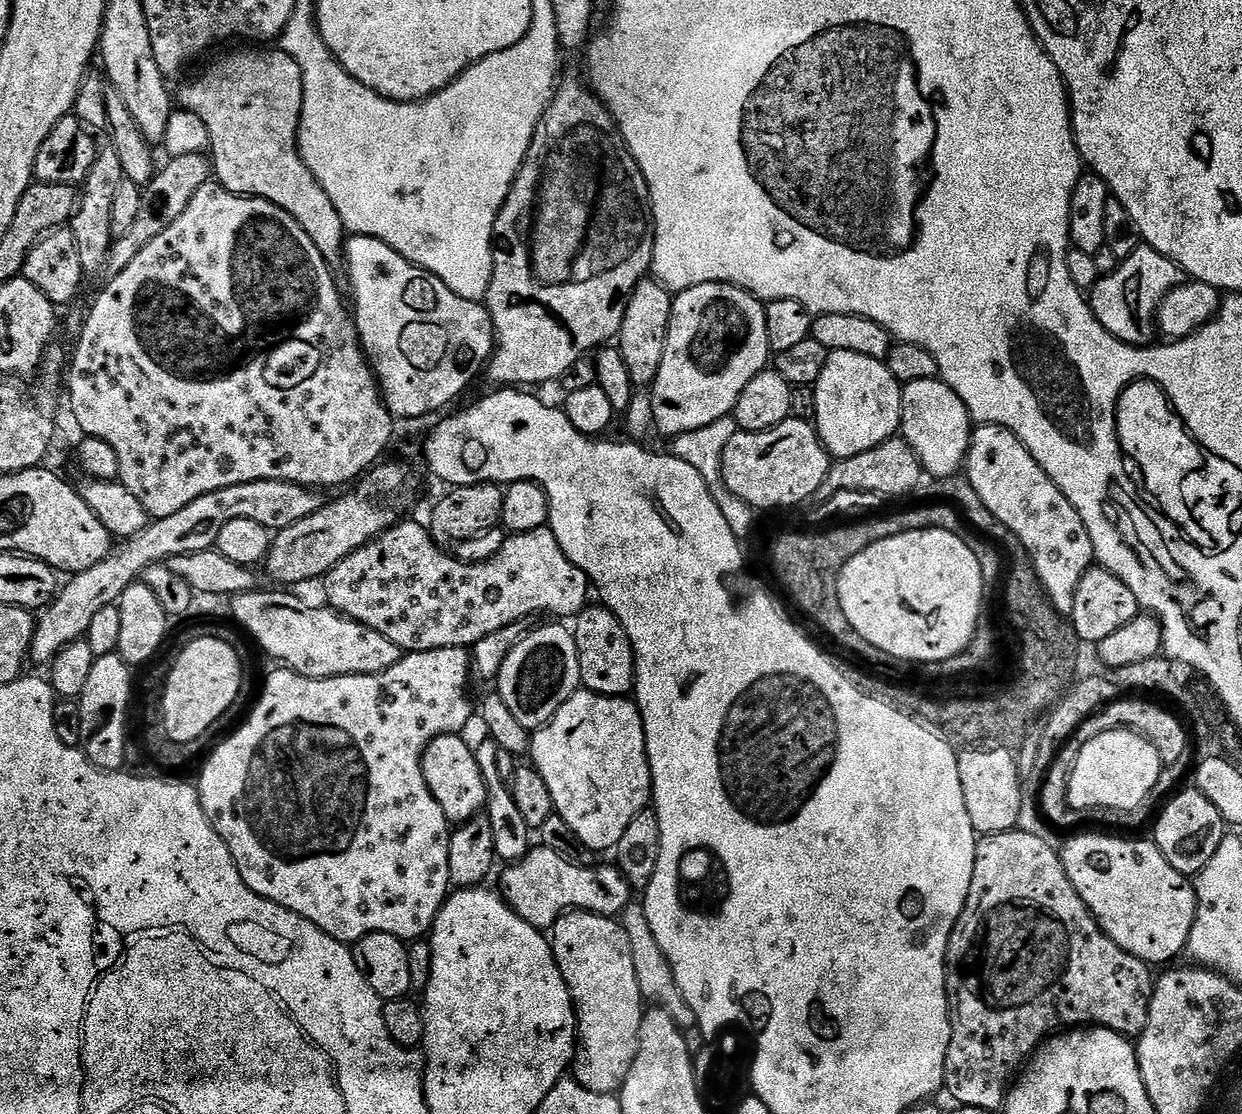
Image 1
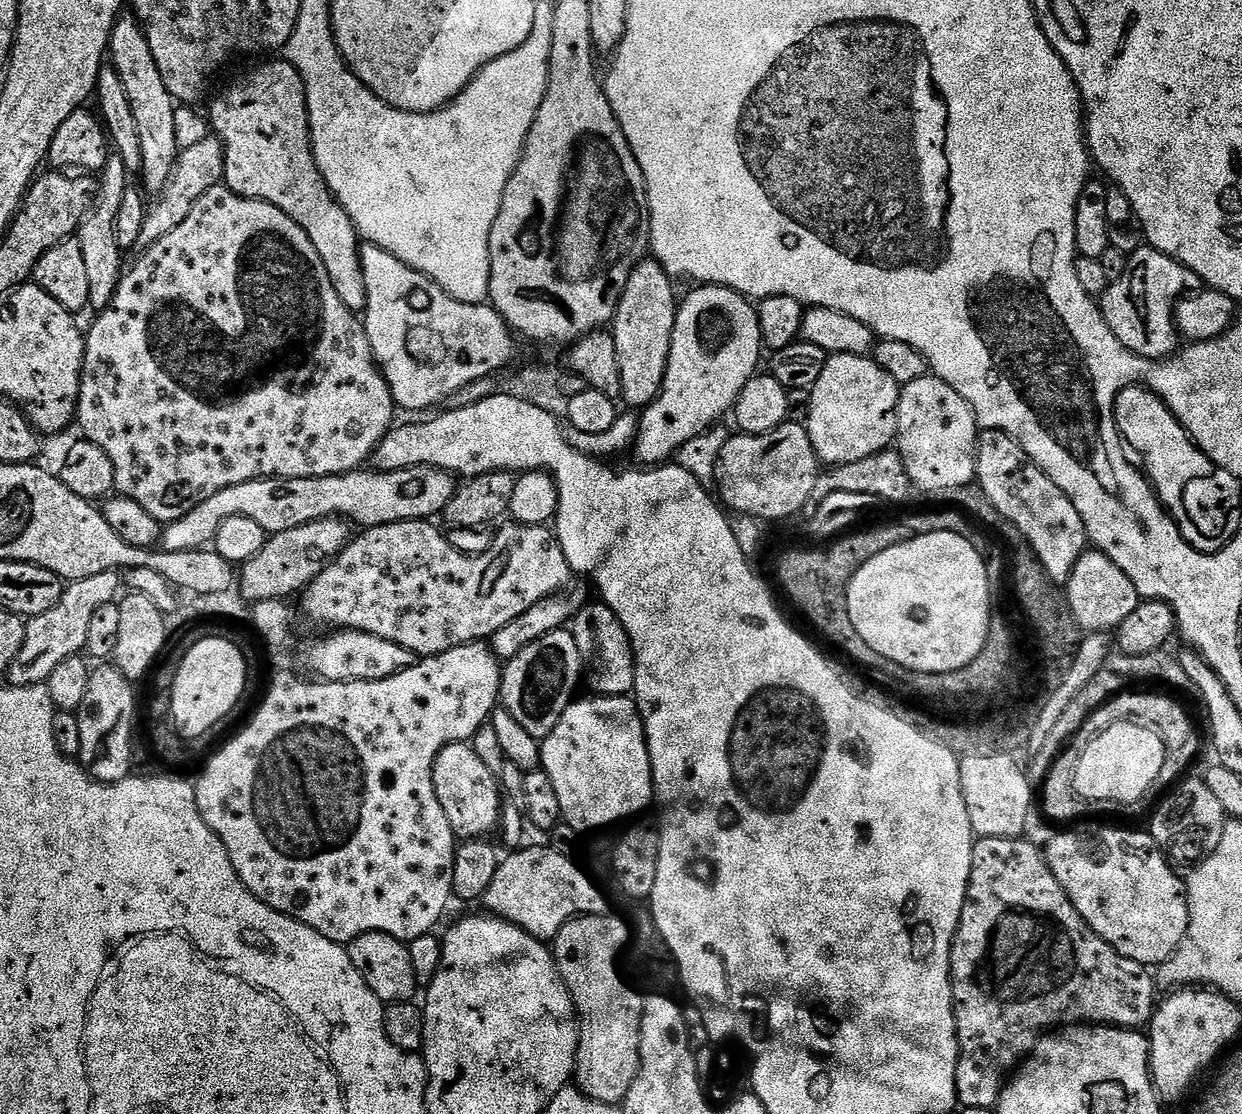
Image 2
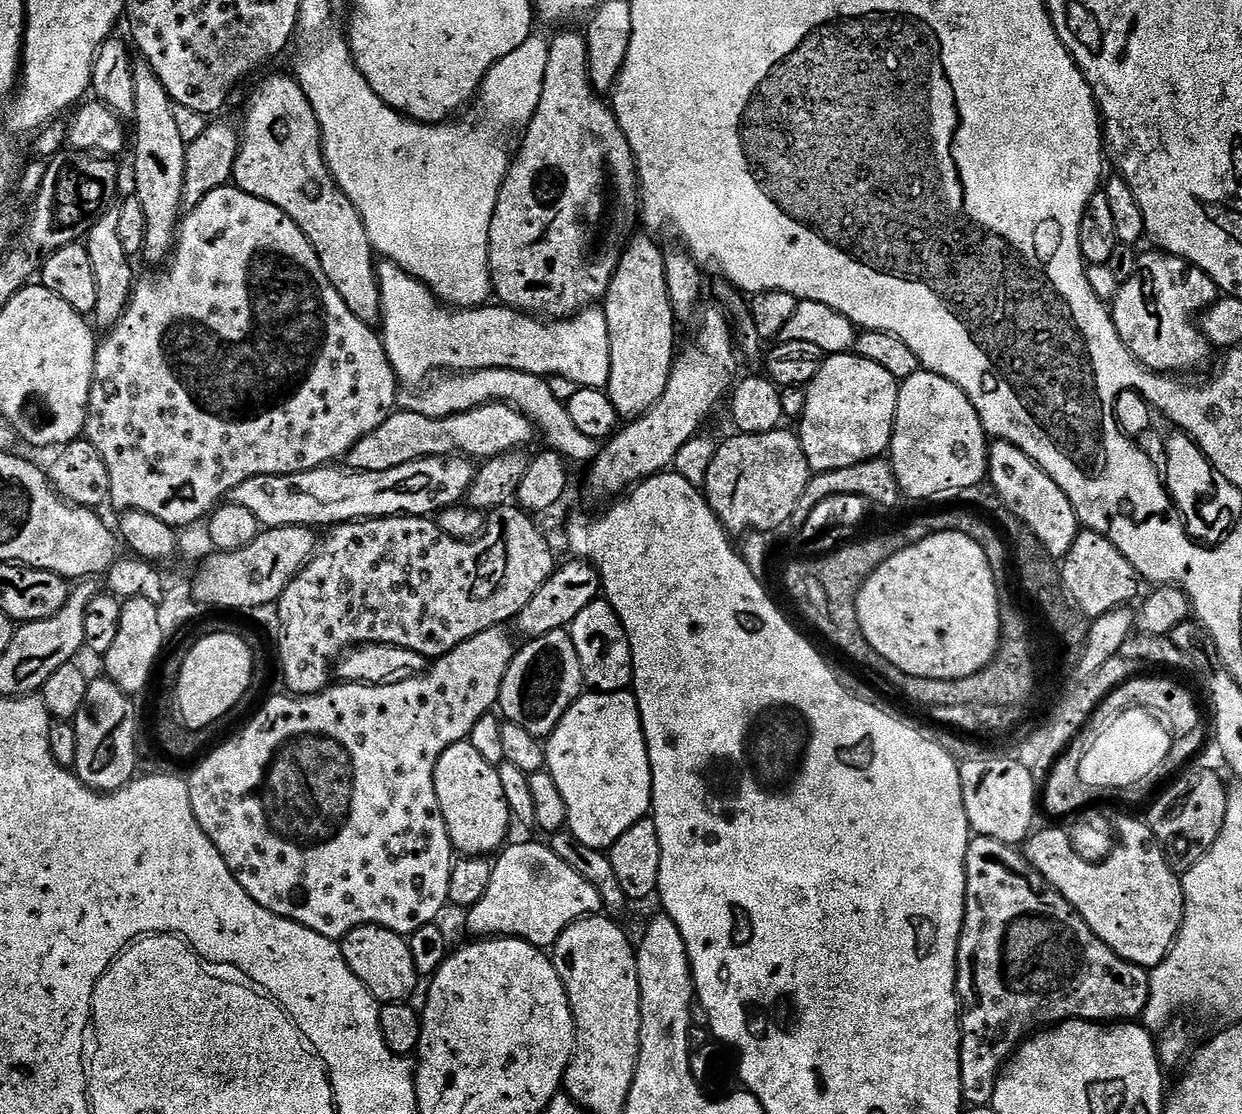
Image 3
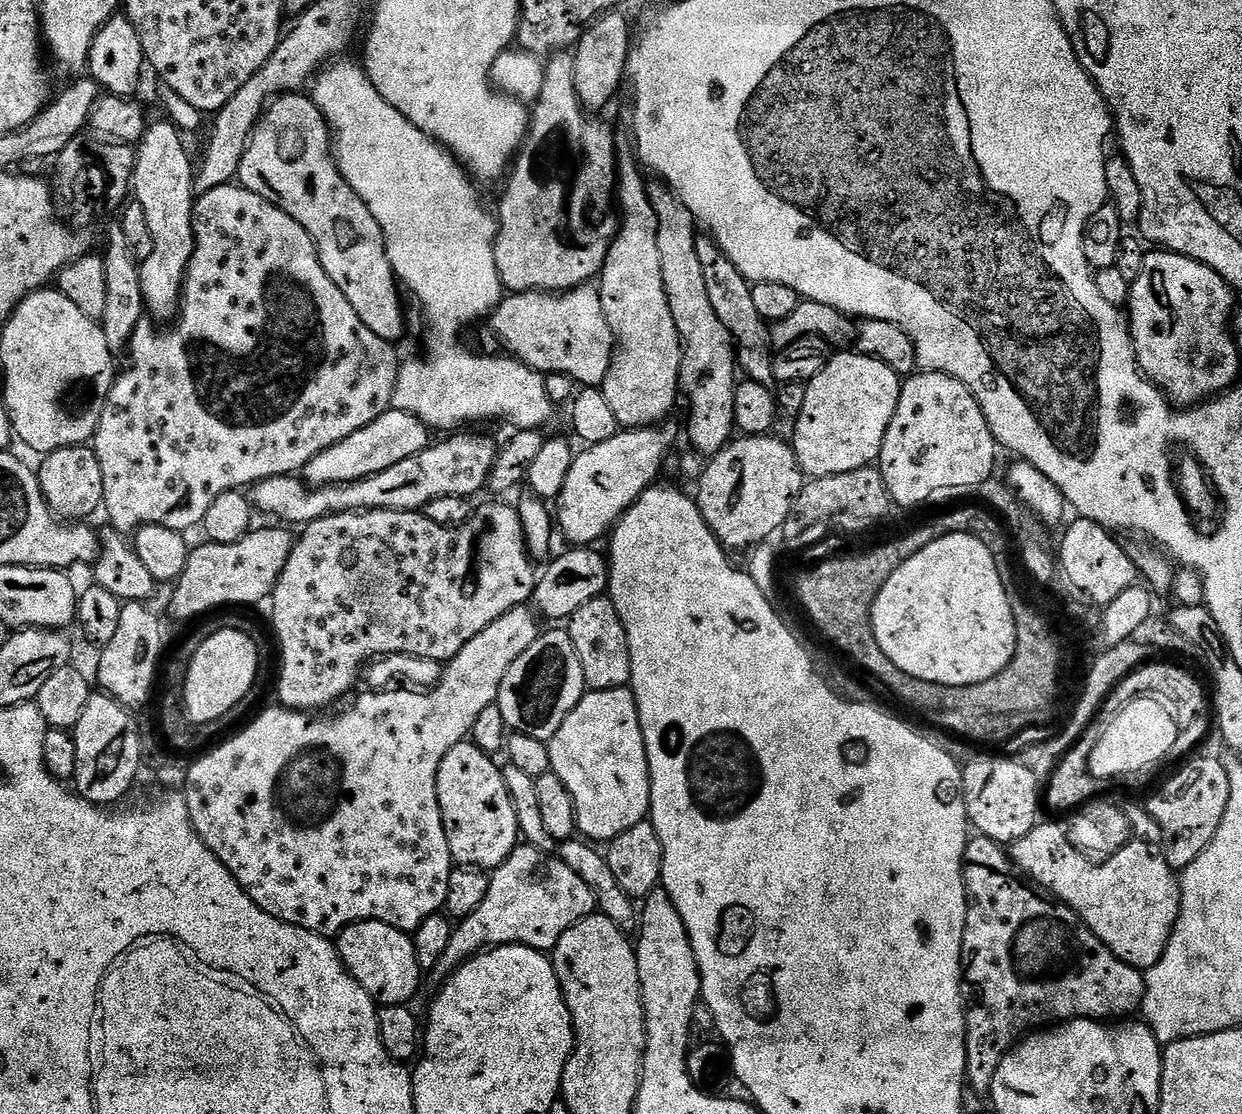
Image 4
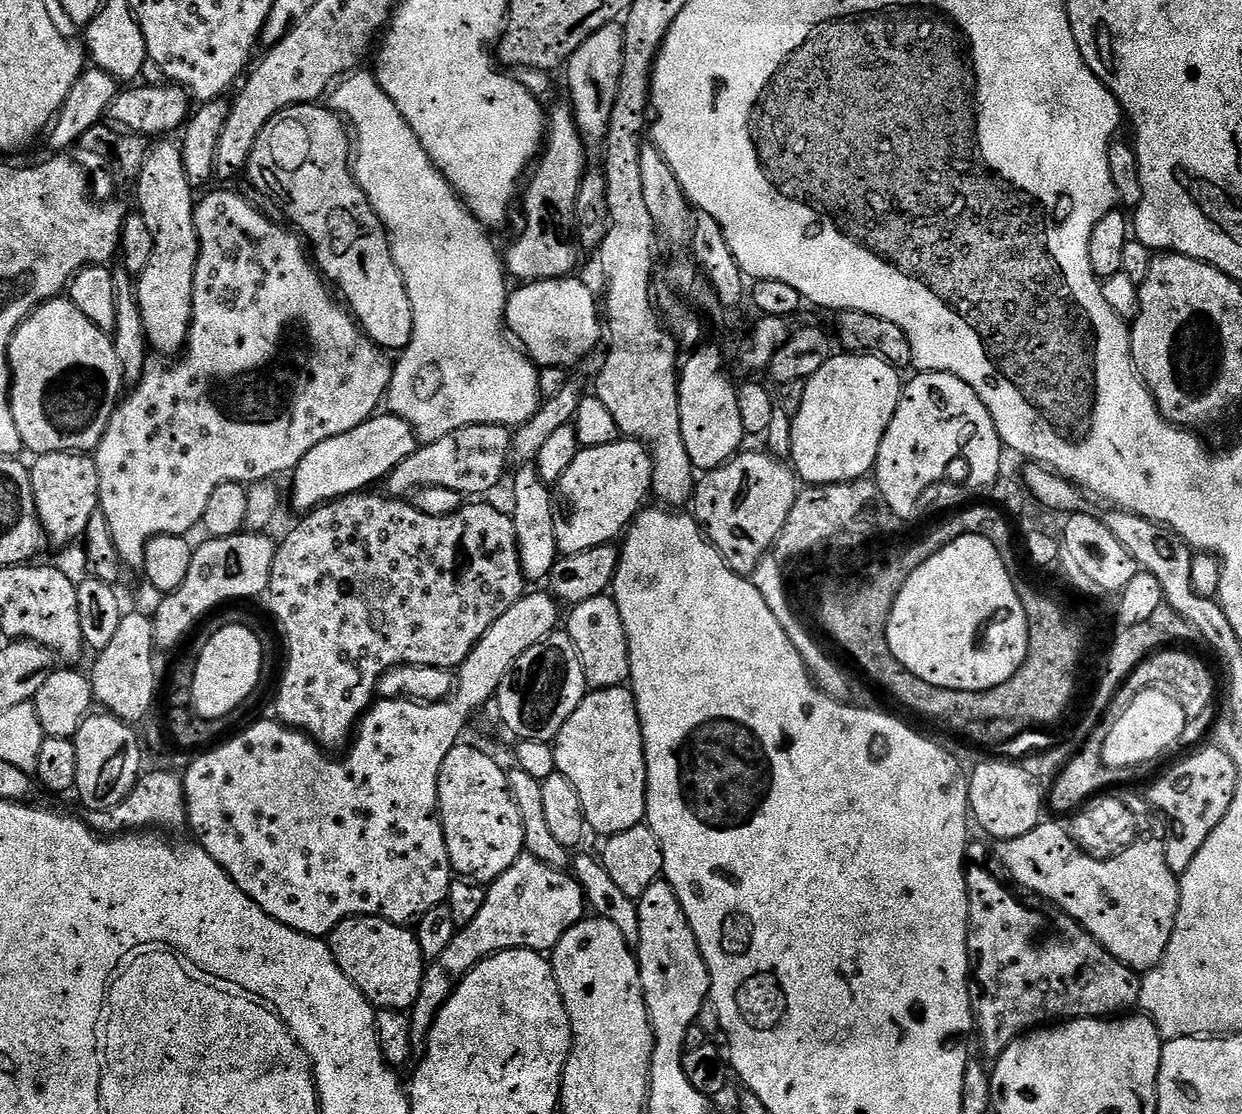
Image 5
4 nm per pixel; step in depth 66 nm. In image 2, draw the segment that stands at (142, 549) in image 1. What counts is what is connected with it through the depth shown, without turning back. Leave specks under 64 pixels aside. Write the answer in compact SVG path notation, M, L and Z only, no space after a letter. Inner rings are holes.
M425 464L393 472L364 471L310 478L263 476L250 482L238 482L238 486L226 486L226 490L218 490L218 494L182 514L182 518L167 521L158 541L159 547L166 551L203 549L215 541L218 526L231 516L245 516L258 522L265 534L294 530L298 526L306 526L306 522L329 518L347 518L353 525L360 524L356 526L361 529L393 524L399 520L428 520L435 512L436 515L443 513L458 483L451 472ZM116 570L90 574L90 578L71 581L58 598L58 602L50 606L50 610L46 610L46 614L33 616L25 623L22 648L8 667L7 683L13 688L44 684L50 674L54 674L54 666L58 666L66 658L81 655L86 646L91 615L98 610L98 606L111 604L121 595L120 584L122 588L122 576Z

